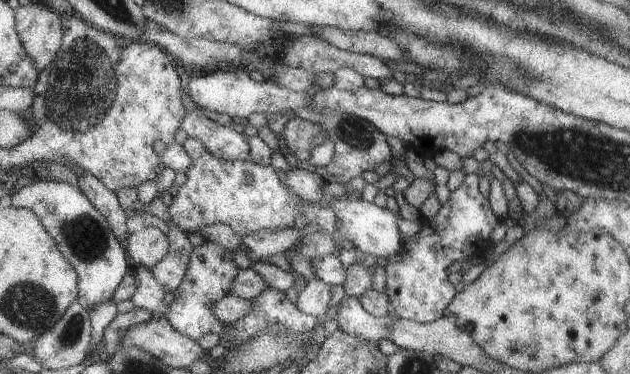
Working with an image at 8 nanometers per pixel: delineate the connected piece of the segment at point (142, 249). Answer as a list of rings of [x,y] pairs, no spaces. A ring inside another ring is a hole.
[[[146,226],[140,231],[127,234],[123,246],[132,267],[150,269],[166,255],[168,240],[158,228]]]

